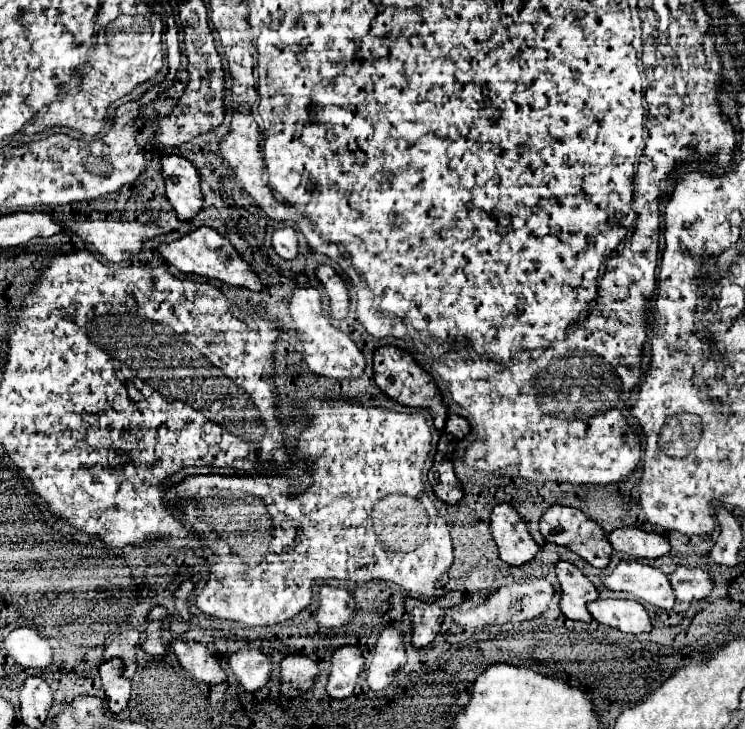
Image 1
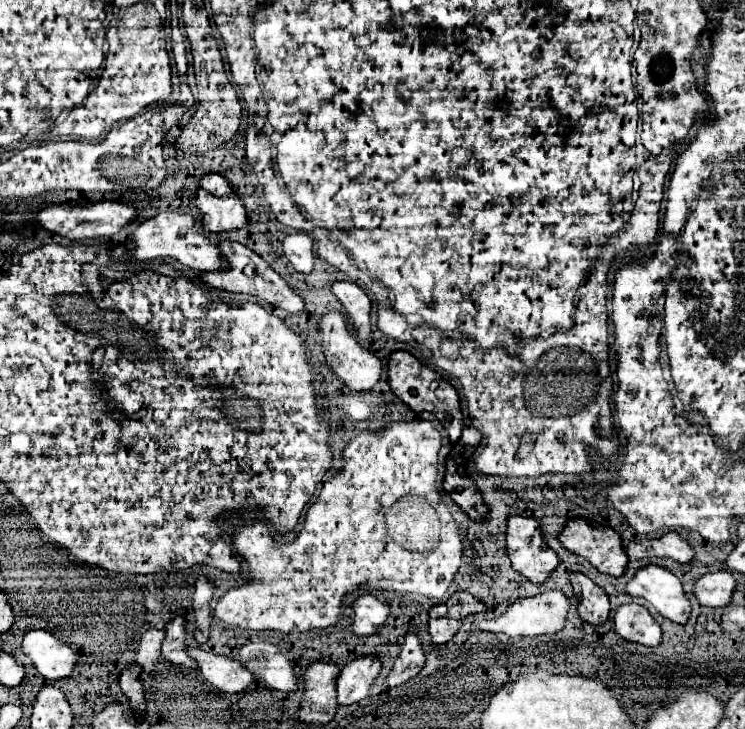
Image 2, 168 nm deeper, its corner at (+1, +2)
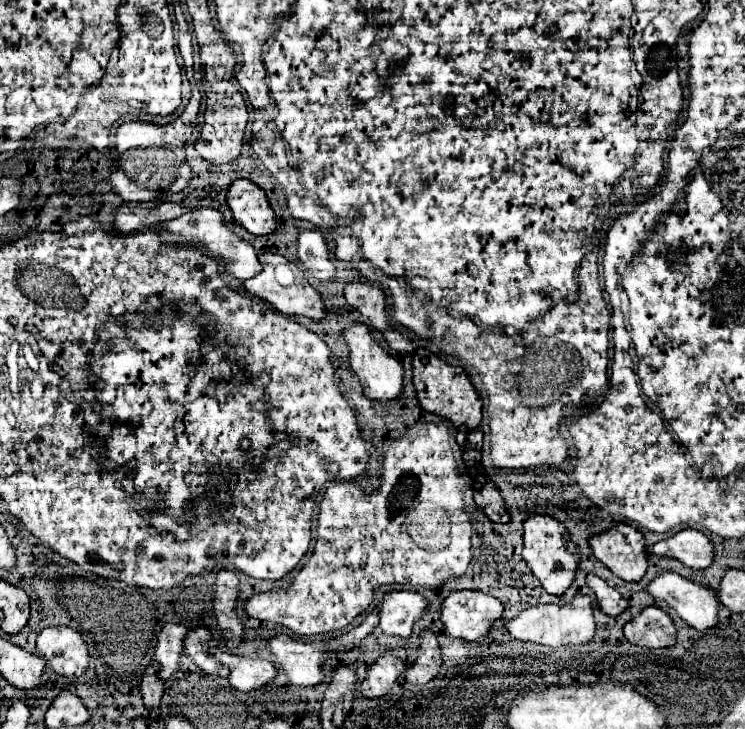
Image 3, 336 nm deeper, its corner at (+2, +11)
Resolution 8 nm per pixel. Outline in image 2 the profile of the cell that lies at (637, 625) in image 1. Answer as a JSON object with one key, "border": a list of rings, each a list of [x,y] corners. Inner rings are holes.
{"border":[[[621,605],[615,611],[611,611],[611,619],[615,631],[627,641],[643,643],[649,647],[661,643],[661,627],[643,605]]]}

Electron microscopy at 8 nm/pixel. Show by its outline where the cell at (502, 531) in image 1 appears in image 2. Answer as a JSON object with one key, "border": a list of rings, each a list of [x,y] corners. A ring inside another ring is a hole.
{"border":[[[511,515],[505,541],[513,569],[533,583],[543,583],[559,563],[557,553],[545,545],[539,521],[533,517]]]}

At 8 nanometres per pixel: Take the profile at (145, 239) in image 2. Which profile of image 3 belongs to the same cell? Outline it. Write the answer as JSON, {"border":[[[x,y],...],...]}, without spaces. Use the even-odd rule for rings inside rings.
{"border":[[[198,208],[194,212],[188,212],[176,220],[170,220],[170,224],[160,224],[162,230],[170,232],[170,234],[176,234],[180,238],[184,238],[186,242],[198,242],[202,246],[206,246],[206,250],[214,256],[220,256],[224,260],[224,268],[226,268],[226,274],[238,278],[238,280],[248,280],[248,278],[254,278],[256,274],[262,272],[262,266],[260,266],[260,260],[258,260],[258,252],[252,244],[236,238],[228,226],[224,224],[224,216],[218,212],[218,210],[212,210],[212,208]]]}

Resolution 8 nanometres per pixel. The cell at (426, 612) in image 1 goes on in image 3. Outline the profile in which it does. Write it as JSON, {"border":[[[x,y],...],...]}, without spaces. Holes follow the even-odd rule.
{"border":[[[452,592],[442,606],[442,622],[450,638],[484,642],[492,624],[502,618],[504,606],[498,598],[482,592]]]}

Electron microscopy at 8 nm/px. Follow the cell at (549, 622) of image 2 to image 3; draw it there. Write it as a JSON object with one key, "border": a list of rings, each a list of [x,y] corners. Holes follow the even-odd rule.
{"border":[[[578,596],[570,604],[540,604],[524,610],[520,616],[514,620],[506,622],[508,632],[516,640],[526,640],[526,642],[536,642],[544,644],[550,648],[560,648],[560,646],[580,646],[588,644],[596,636],[596,620],[592,614],[592,598],[590,596]]]}

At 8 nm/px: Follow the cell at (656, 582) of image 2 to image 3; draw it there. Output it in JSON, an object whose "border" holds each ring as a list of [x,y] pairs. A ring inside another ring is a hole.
{"border":[[[662,572],[650,584],[648,592],[664,600],[678,616],[696,630],[710,630],[718,626],[718,594],[702,584],[690,582],[674,572]]]}

